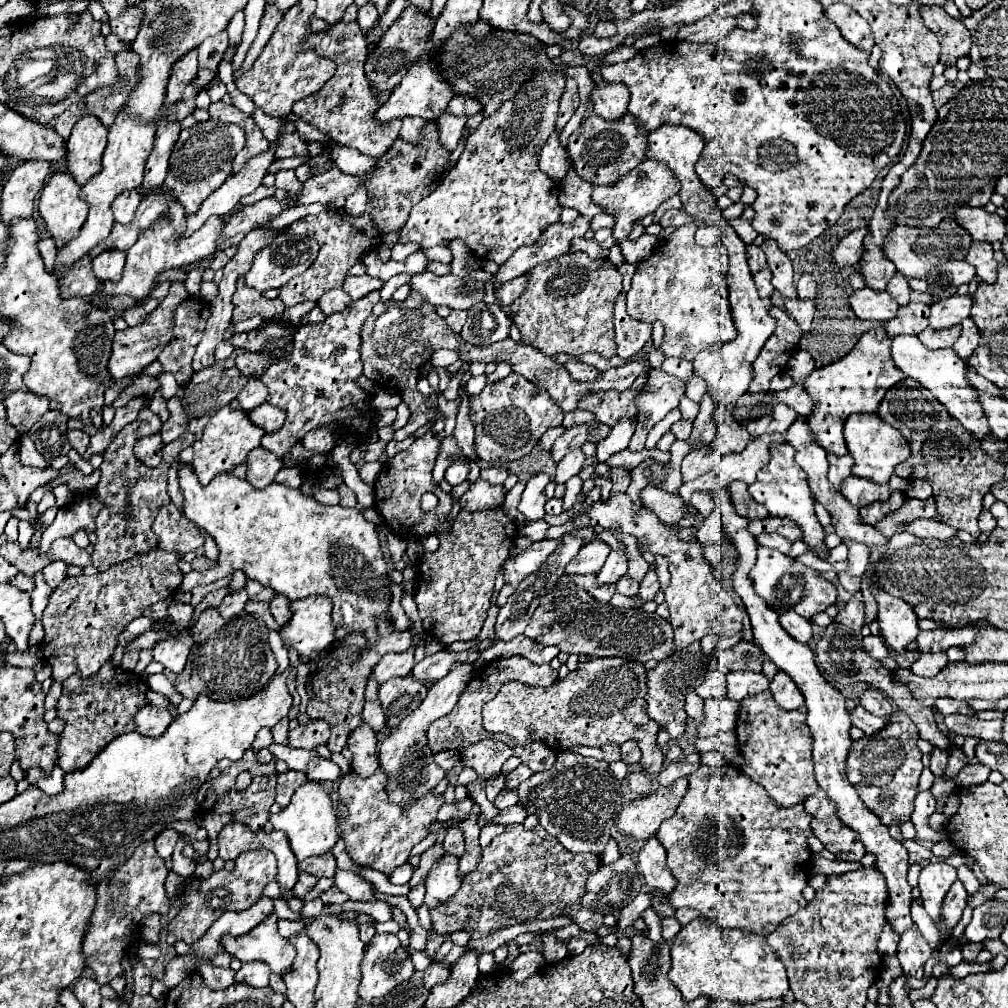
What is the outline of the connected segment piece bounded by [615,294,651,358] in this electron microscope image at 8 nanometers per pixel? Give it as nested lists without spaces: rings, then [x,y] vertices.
[[[619,294],[615,304],[615,342],[617,342],[617,356],[629,358],[639,352],[645,342],[651,340],[651,324],[643,324],[633,320],[625,312],[625,294]]]

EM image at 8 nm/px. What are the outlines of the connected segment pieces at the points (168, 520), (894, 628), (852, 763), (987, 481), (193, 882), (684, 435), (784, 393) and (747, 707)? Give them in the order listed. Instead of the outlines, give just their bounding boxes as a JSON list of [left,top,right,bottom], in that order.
[[153,504,203,554],[871,584,921,652],[845,712,923,824],[877,384,1005,536],[167,850,277,944],[671,418,693,440],[767,384,813,416],[735,690,817,808]]

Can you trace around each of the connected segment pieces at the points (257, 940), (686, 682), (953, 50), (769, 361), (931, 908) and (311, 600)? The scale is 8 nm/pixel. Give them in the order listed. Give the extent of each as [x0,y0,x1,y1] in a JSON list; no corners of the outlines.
[[223,914,295,974],[647,642,709,738],[921,6,972,66],[751,306,803,392],[919,862,957,922],[279,596,333,658]]

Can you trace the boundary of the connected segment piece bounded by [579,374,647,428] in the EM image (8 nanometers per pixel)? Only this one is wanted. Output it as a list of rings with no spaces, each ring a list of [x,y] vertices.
[[[643,374],[625,392],[587,392],[579,400],[579,408],[589,410],[601,424],[607,424],[609,428],[613,428],[621,418],[635,420],[639,414],[635,398],[643,390],[645,382],[647,376]]]

